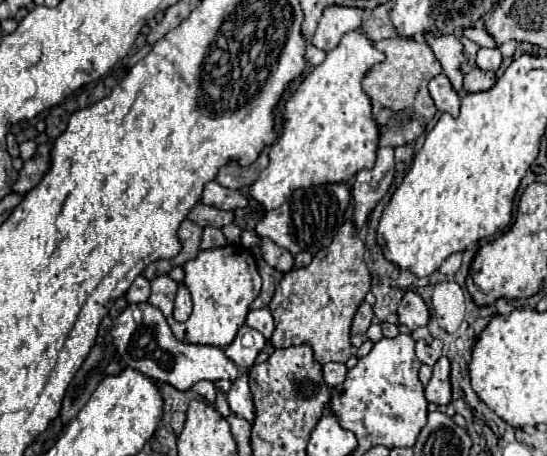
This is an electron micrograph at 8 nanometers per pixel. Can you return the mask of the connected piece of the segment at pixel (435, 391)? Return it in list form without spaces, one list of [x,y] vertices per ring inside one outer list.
[[[440,357],[436,361],[432,379],[426,385],[424,395],[434,405],[448,405],[450,403],[450,361],[448,361],[448,357]]]

